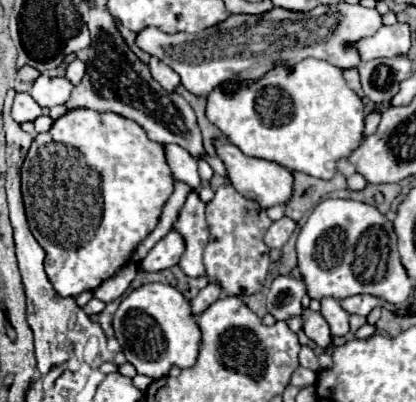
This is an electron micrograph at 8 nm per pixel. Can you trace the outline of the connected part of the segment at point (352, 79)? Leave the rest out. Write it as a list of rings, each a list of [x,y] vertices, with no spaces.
[[[345,68],[345,70],[343,70],[343,76],[345,76],[347,84],[355,90],[355,94],[357,94],[359,98],[363,98],[363,88],[361,88],[361,84],[359,84],[359,72],[357,72],[357,68]]]

